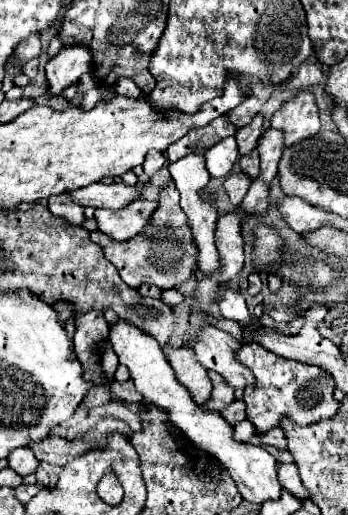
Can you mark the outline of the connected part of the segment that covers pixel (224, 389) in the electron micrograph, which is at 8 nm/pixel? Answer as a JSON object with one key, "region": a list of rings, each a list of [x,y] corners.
{"region":[[[210,372],[210,380],[214,384],[212,400],[202,408],[212,410],[212,412],[220,412],[224,406],[228,406],[234,400],[234,388],[230,384],[224,384],[224,378],[218,372]]]}

